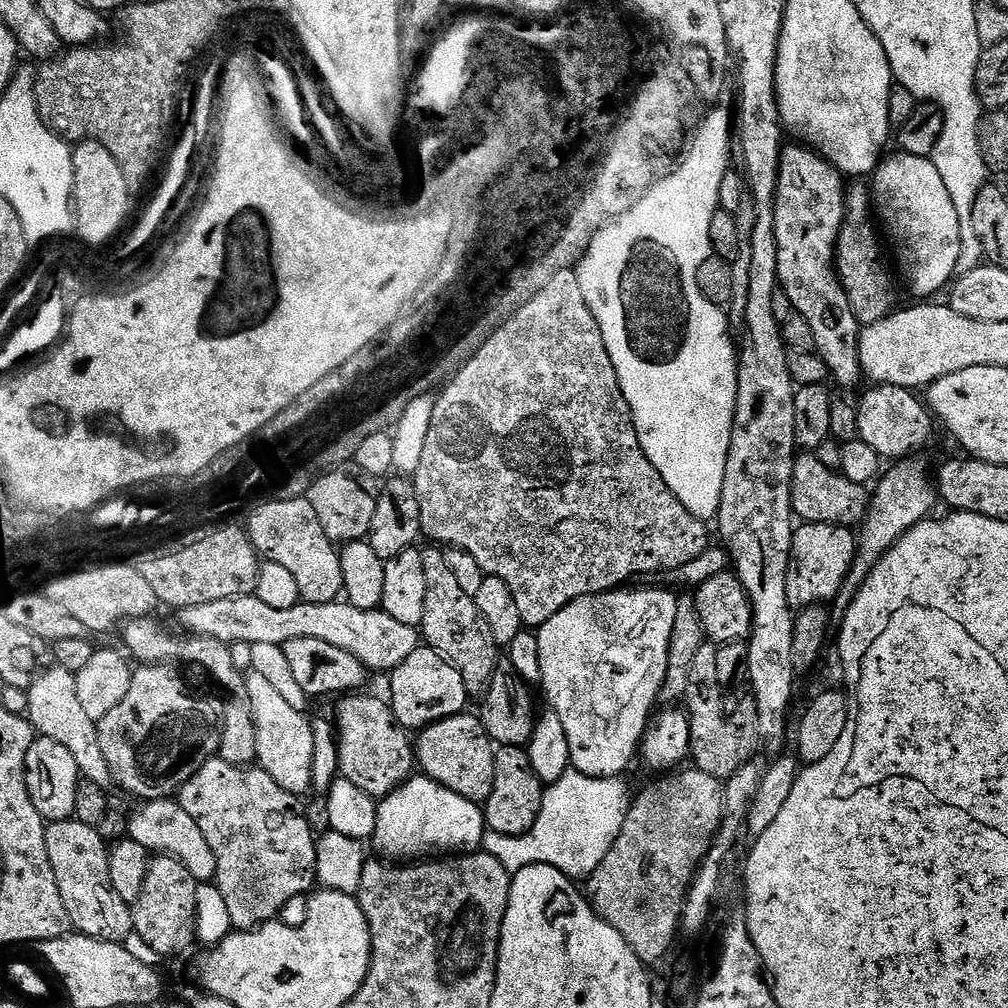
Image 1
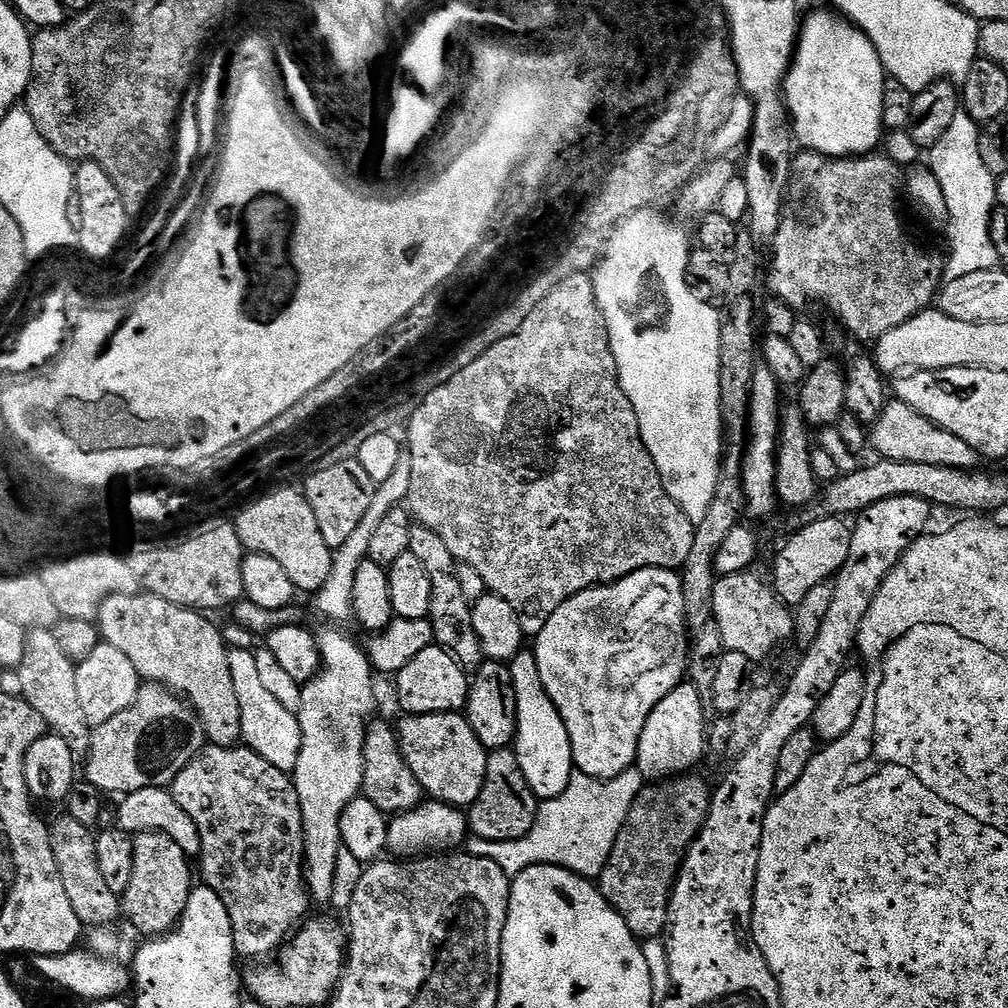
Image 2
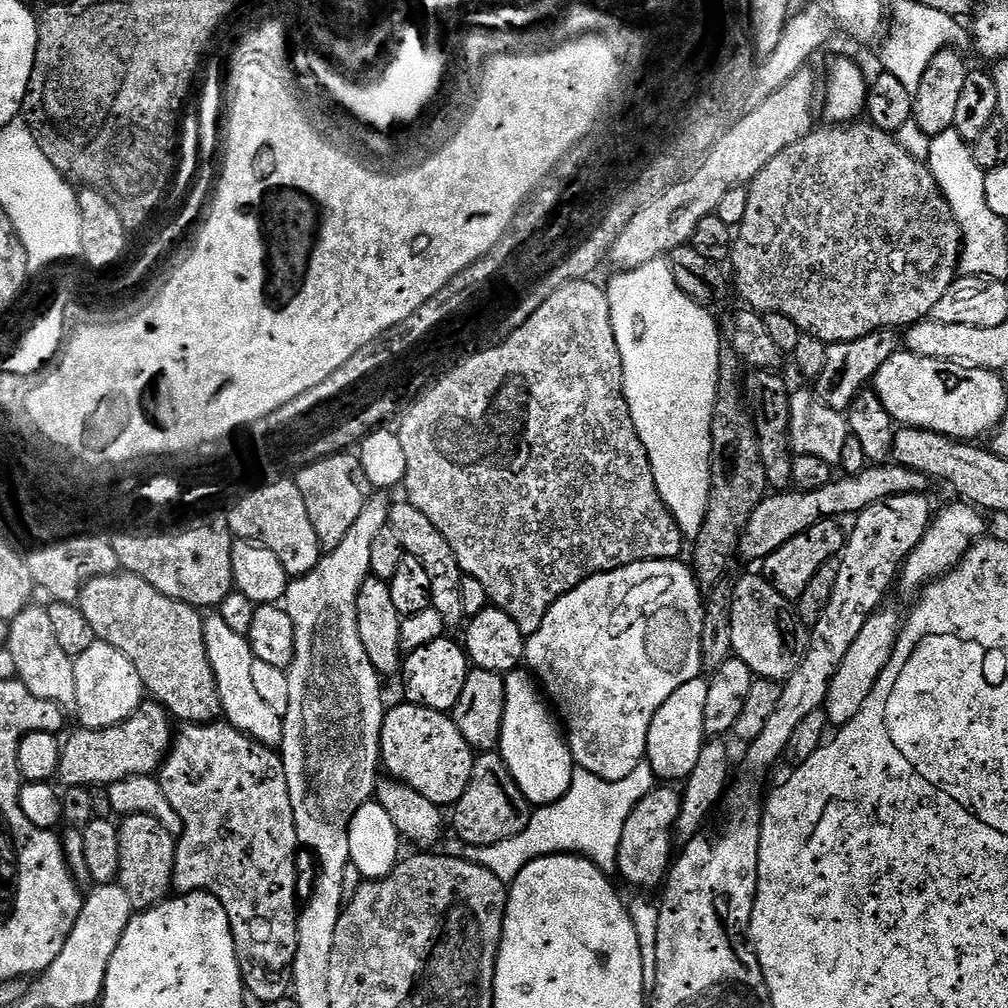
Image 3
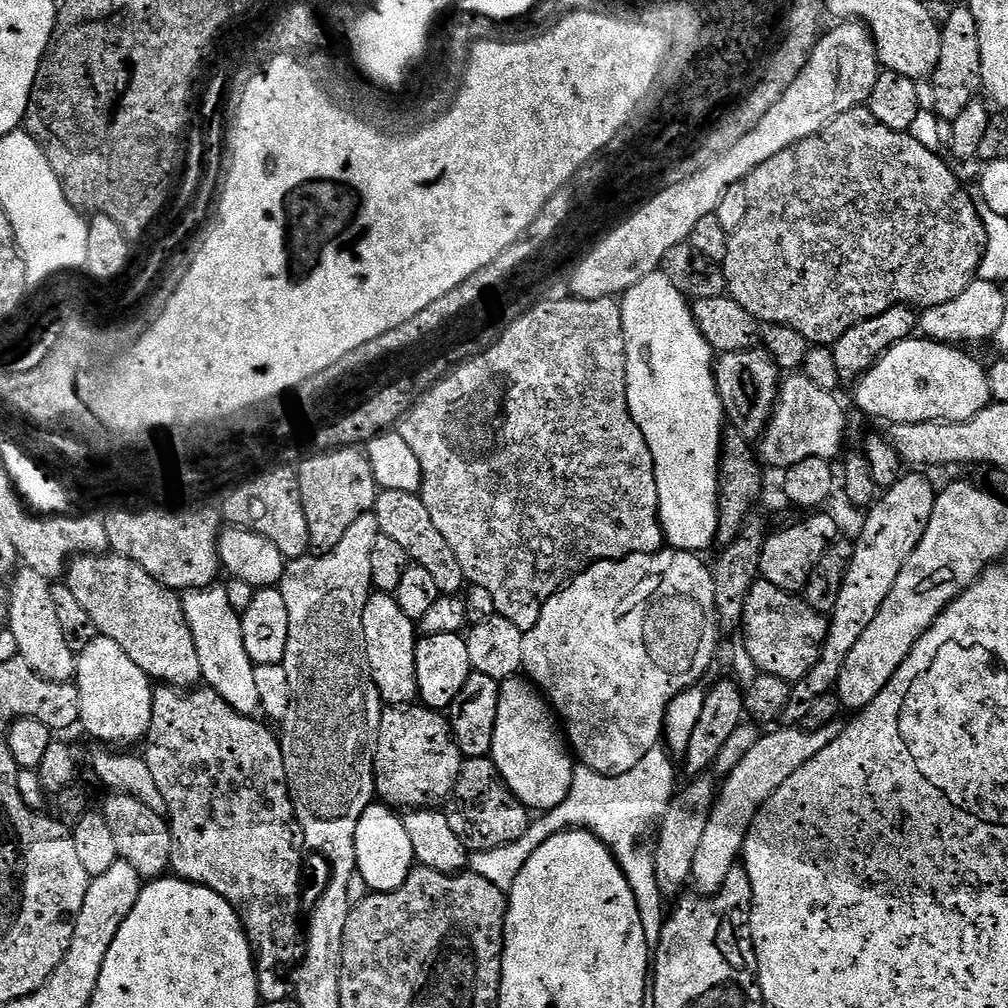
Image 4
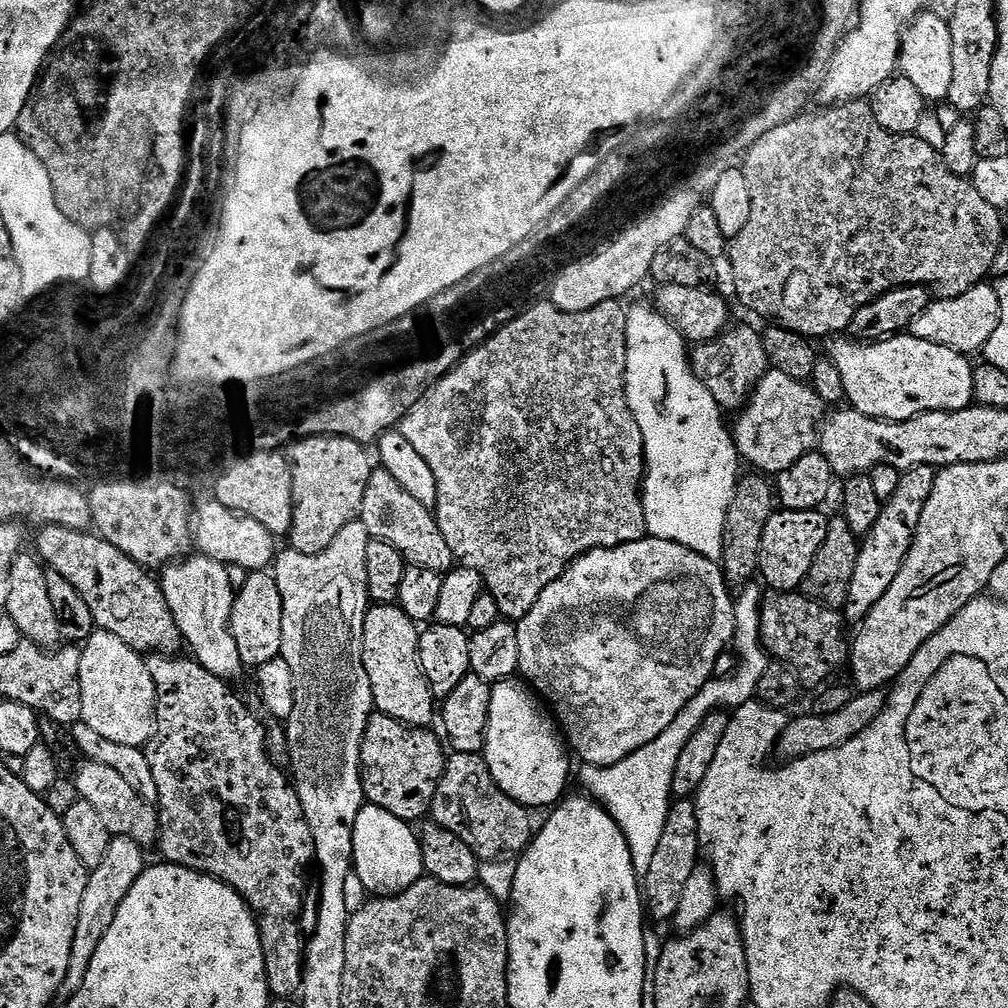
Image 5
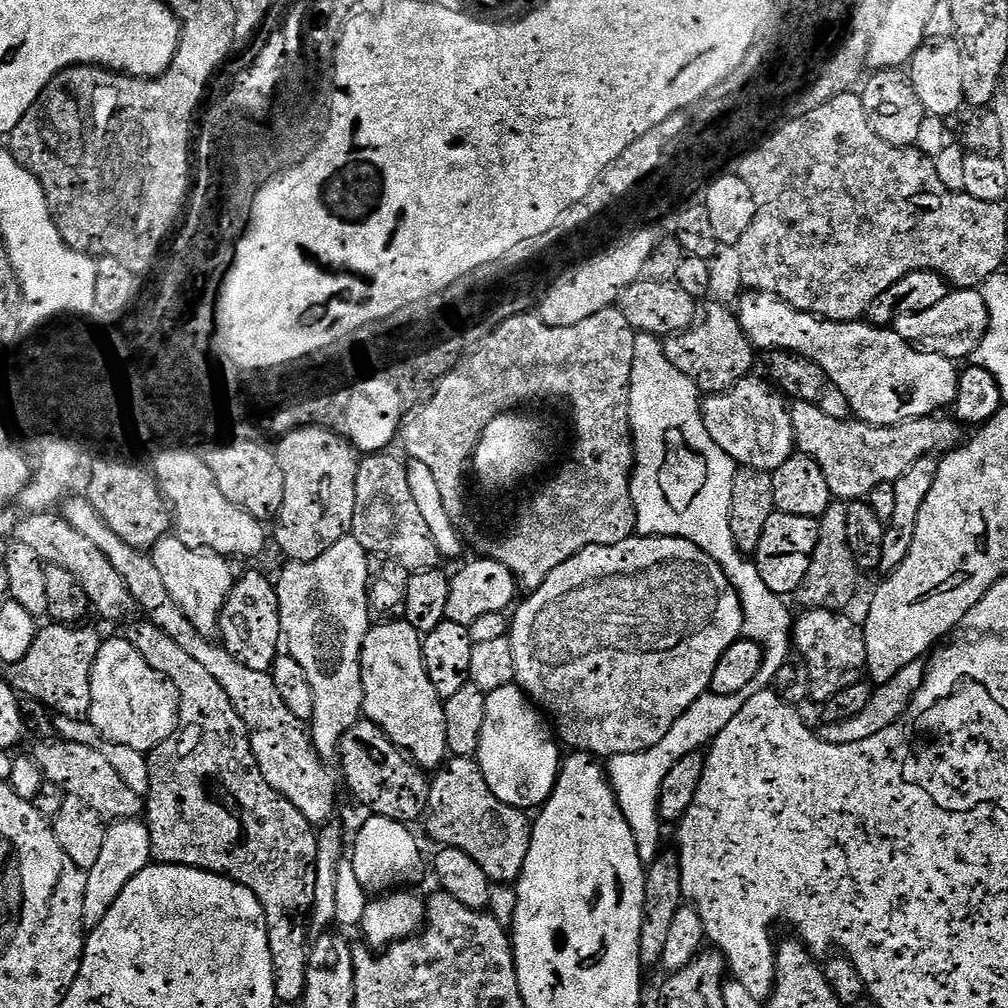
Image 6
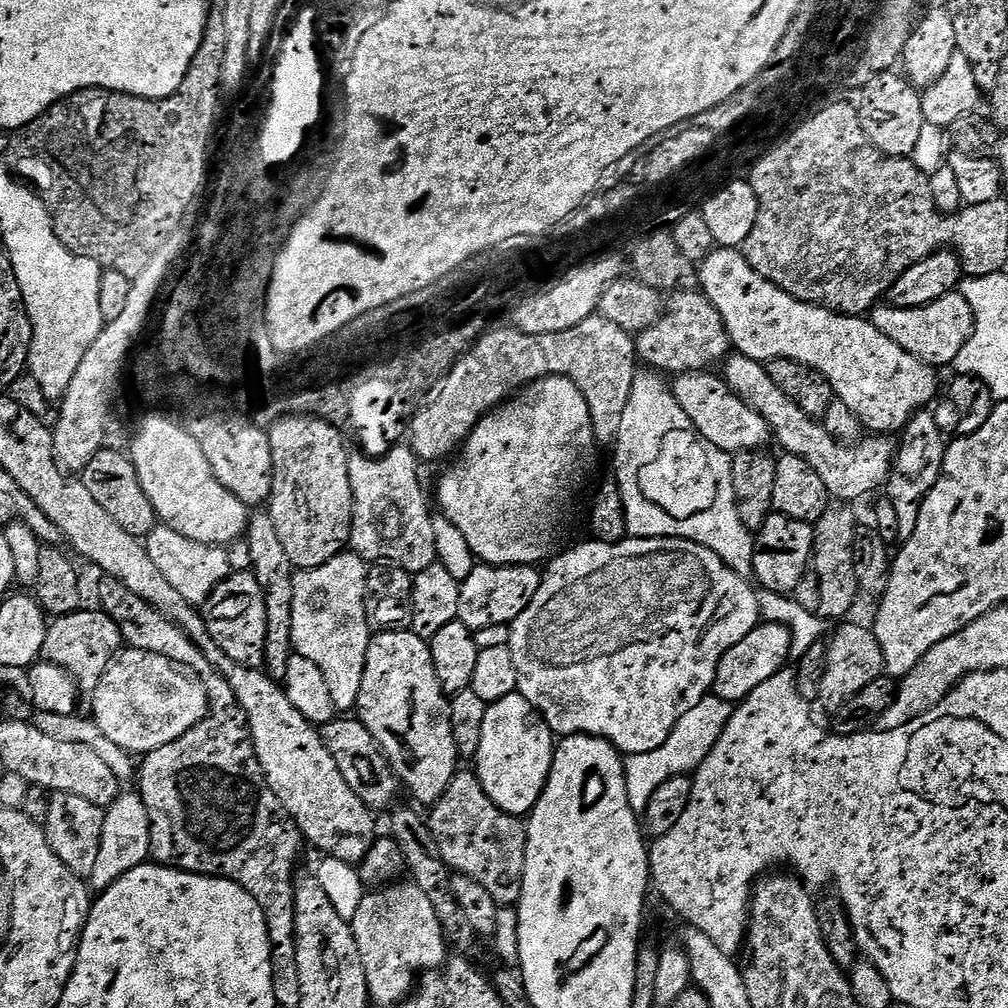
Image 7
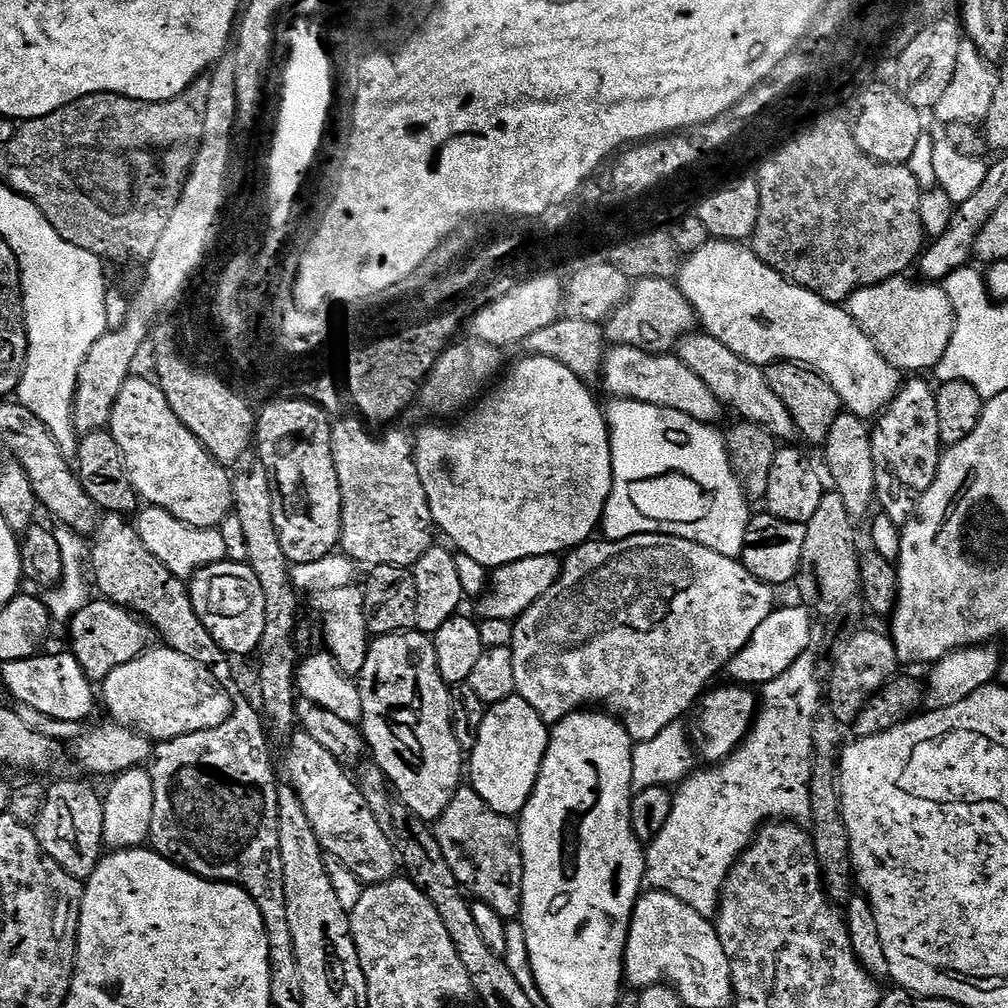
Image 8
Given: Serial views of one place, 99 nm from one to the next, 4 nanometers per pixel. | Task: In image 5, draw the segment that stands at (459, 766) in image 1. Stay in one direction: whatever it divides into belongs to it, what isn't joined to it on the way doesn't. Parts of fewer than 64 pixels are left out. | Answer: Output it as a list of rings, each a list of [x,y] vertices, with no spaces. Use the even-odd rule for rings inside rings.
[[[372,715],[360,751],[365,801],[394,814],[399,820],[423,821],[432,811],[432,799],[444,773],[446,748],[437,736],[432,730],[409,728],[389,716]]]

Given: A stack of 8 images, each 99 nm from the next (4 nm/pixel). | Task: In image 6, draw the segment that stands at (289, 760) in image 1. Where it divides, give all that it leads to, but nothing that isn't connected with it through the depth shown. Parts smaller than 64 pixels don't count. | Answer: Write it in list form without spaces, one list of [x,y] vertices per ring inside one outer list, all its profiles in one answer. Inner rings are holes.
[[[174,534],[162,537],[150,550],[154,566],[158,566],[158,574],[162,574],[162,582],[166,582],[166,590],[170,590],[170,598],[178,602],[182,614],[194,622],[202,635],[209,638],[217,635],[220,626],[220,611],[228,595],[232,593],[234,575],[225,557],[217,552],[208,552],[205,548],[191,548],[186,546]]]

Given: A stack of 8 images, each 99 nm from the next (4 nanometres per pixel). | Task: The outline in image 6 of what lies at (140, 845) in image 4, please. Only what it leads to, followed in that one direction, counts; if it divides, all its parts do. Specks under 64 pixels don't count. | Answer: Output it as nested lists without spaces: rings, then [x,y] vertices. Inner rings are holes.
[[[53,739],[38,745],[36,754],[34,753],[34,763],[47,783],[58,785],[69,796],[82,798],[82,802],[98,810],[98,814],[108,822],[135,820],[145,815],[145,797],[139,796],[126,786],[126,782],[118,771],[110,766],[105,755],[98,754],[98,751],[90,746],[79,745],[78,742]]]

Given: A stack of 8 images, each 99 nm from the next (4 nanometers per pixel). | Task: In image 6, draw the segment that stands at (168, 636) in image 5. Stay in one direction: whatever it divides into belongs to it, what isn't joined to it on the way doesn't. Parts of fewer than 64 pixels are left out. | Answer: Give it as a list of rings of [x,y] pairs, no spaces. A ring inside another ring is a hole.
[[[37,512],[25,515],[21,520],[16,528],[15,539],[30,546],[30,550],[34,550],[34,554],[38,554],[45,565],[53,564],[62,566],[62,570],[70,570],[70,574],[78,578],[82,590],[86,590],[89,605],[94,609],[95,615],[97,612],[108,620],[124,620],[132,611],[137,611],[136,599],[130,594],[126,582],[122,582],[118,570],[114,570],[105,556],[96,549],[94,542],[82,538],[82,534],[78,534],[78,530],[74,530],[63,515]]]

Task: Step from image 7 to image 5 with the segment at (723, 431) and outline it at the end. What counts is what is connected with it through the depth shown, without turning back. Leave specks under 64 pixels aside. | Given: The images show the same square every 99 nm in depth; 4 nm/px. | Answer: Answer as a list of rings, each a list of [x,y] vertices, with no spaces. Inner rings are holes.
[[[769,369],[756,384],[750,400],[736,418],[735,426],[732,426],[736,451],[747,465],[750,463],[755,467],[755,471],[777,476],[808,452],[815,451],[819,443],[818,422],[825,419],[827,410],[826,403],[809,383]]]

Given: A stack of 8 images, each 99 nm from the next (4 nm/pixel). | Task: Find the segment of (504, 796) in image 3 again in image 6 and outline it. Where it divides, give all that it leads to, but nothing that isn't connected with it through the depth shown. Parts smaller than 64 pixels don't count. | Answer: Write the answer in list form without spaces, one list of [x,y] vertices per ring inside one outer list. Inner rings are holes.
[[[452,756],[444,761],[442,767],[431,777],[428,790],[428,809],[423,814],[422,825],[432,840],[445,848],[460,850],[468,854],[485,871],[490,881],[511,885],[519,880],[526,854],[532,841],[533,821],[528,820],[529,813],[523,808],[515,808],[502,802],[490,790],[482,774],[479,763],[470,756]]]

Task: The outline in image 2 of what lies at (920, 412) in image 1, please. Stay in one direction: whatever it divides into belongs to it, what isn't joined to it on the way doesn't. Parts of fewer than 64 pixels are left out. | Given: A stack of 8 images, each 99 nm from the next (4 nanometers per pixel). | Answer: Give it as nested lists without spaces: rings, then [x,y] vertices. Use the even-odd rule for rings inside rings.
[[[895,398],[889,399],[879,419],[870,428],[870,444],[876,447],[876,456],[894,462],[926,462],[926,466],[950,466],[951,468],[975,469],[982,457],[970,446],[962,442],[958,434],[938,426],[926,418],[914,406]]]

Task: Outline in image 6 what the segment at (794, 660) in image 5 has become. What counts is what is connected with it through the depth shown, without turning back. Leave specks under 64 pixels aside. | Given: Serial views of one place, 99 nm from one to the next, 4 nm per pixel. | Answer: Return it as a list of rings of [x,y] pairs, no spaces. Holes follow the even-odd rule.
[[[809,608],[801,611],[792,625],[794,652],[808,667],[808,695],[811,703],[823,706],[838,690],[859,683],[865,675],[866,638],[863,627],[844,612]],[[861,675],[861,676],[860,676]]]

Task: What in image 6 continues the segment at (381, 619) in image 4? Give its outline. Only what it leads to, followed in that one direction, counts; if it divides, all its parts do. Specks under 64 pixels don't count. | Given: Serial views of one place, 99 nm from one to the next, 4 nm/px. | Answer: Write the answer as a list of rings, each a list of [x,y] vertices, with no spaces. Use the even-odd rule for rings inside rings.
[[[403,618],[376,622],[362,642],[363,715],[425,770],[436,770],[449,759],[444,701],[426,674],[422,633]]]

